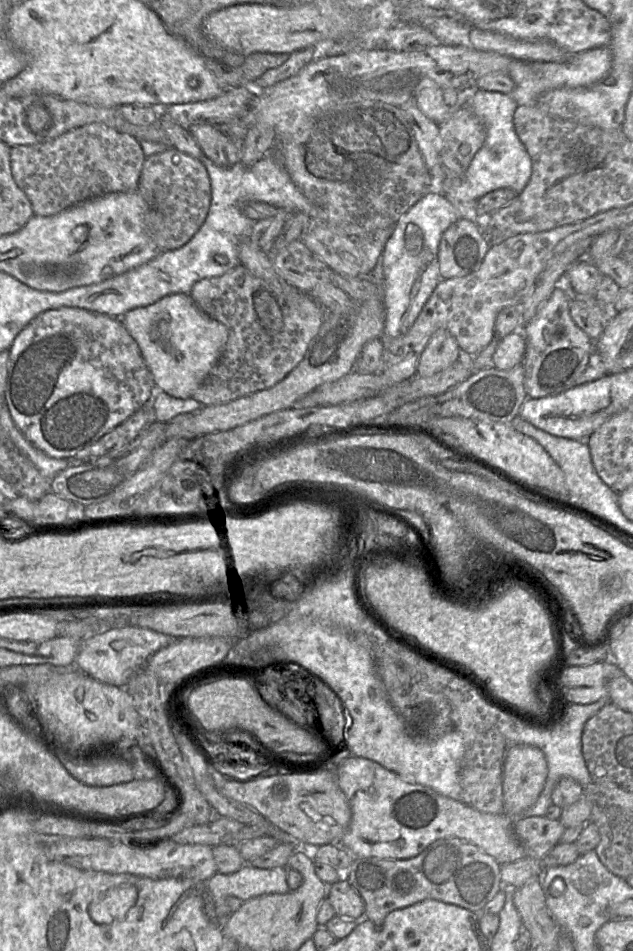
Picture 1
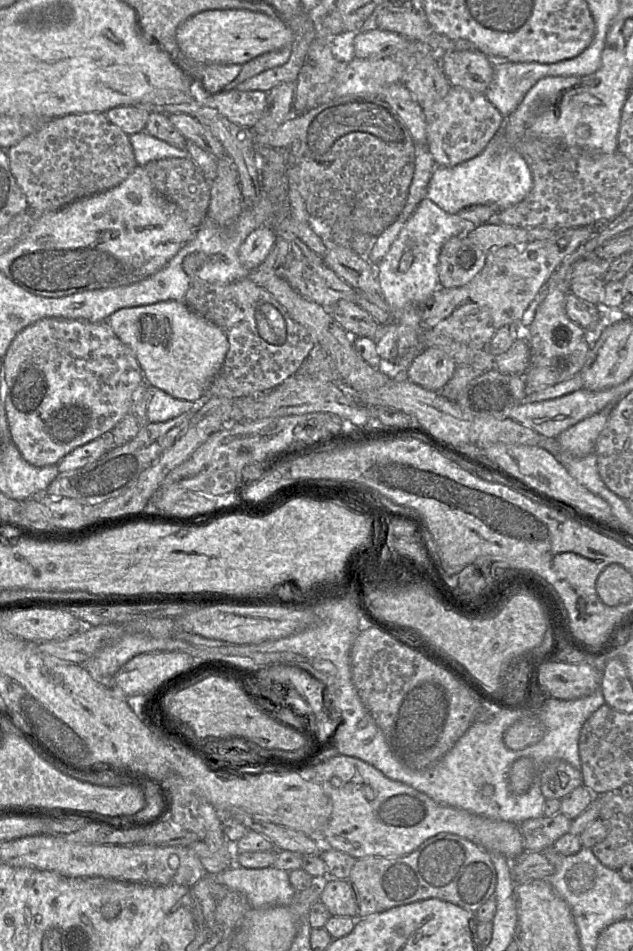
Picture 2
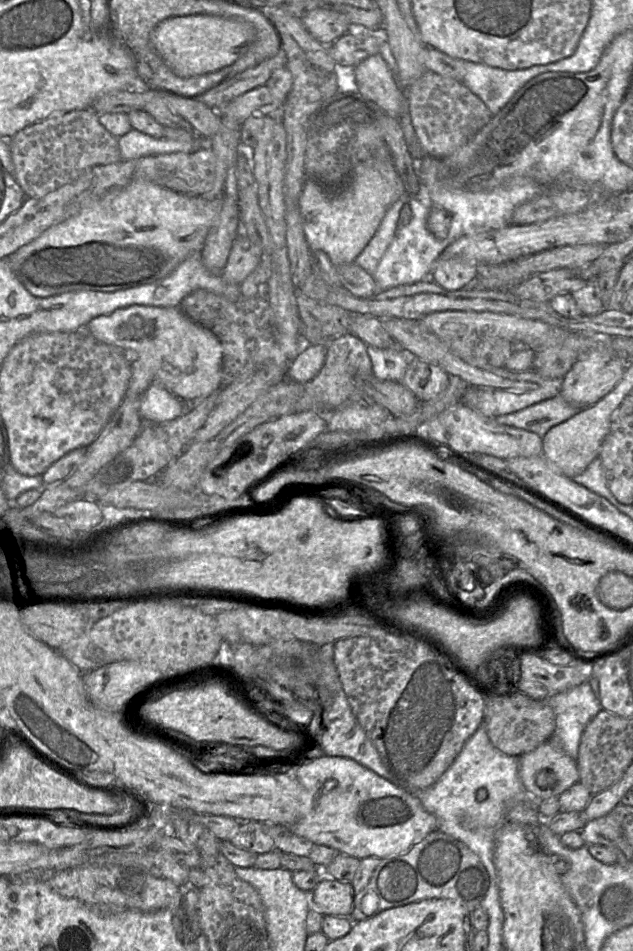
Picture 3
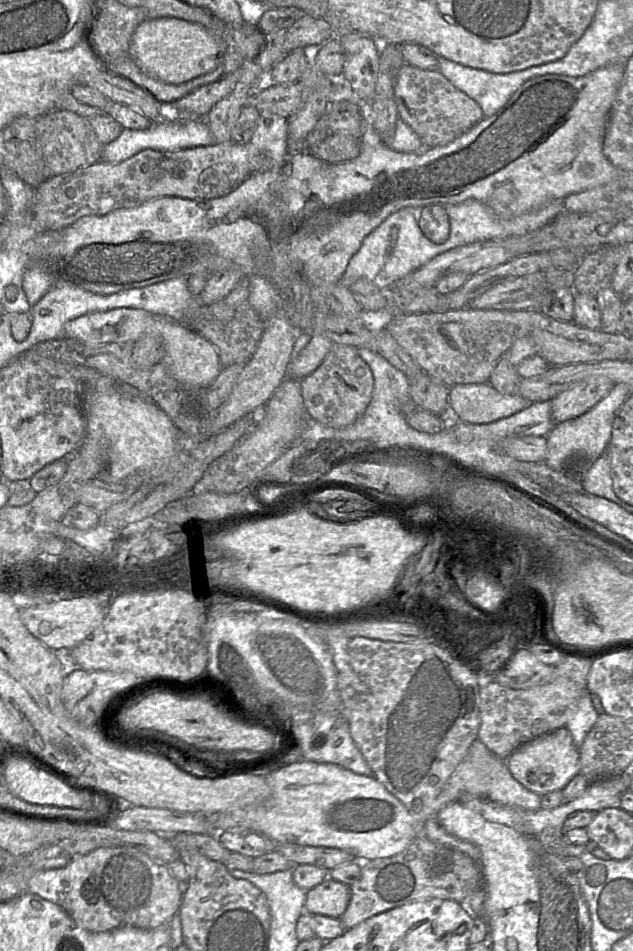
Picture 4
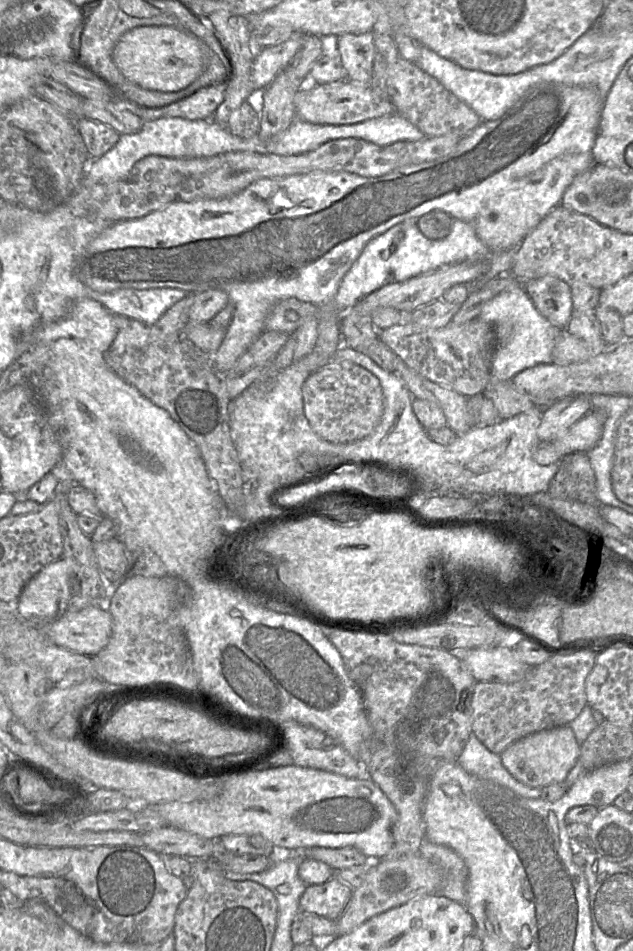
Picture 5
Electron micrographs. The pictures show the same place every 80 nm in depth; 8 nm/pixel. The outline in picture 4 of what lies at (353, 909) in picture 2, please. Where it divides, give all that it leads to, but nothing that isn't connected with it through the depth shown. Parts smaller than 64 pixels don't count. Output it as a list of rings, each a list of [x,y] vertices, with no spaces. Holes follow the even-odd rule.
[[[330,877],[306,892],[305,913],[340,919],[351,898],[350,886]]]

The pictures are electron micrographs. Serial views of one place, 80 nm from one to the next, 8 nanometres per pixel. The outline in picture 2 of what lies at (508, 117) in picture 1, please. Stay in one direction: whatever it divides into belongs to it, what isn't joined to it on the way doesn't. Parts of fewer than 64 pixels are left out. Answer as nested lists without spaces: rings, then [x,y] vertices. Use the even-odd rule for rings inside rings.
[[[501,134],[494,135],[484,150],[466,162],[446,167],[436,164],[425,197],[449,214],[474,205],[493,204],[498,211],[521,202],[533,187],[532,170],[522,154],[507,145]]]

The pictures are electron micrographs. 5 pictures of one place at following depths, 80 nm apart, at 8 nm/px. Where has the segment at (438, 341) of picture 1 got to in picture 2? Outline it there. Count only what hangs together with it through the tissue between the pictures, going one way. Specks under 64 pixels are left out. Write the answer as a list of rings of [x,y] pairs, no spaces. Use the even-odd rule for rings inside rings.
[[[429,347],[414,358],[406,378],[427,390],[439,392],[451,379],[456,366],[444,350]]]

